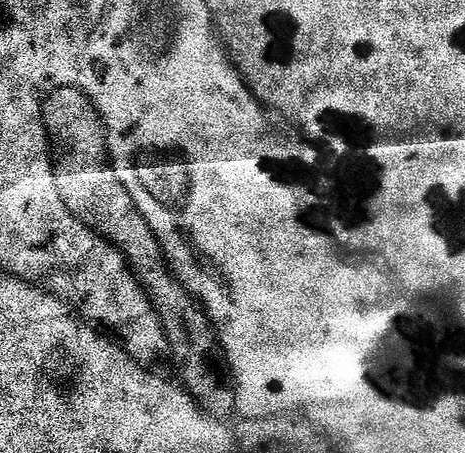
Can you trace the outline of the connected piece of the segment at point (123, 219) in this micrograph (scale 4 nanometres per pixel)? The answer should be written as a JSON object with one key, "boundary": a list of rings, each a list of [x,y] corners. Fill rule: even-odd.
{"boundary":[[[54,88],[53,91],[47,93],[47,98],[43,101],[43,126],[46,139],[49,141],[50,155],[51,152],[55,155],[55,161],[53,161],[55,181],[65,206],[78,220],[83,221],[85,227],[109,241],[122,255],[123,252],[127,255],[126,263],[135,273],[136,280],[151,299],[151,306],[159,315],[159,322],[163,325],[167,335],[169,357],[171,356],[176,370],[179,371],[180,378],[178,379],[182,387],[187,389],[189,395],[204,412],[208,412],[215,419],[226,421],[227,416],[234,417],[239,407],[239,399],[235,389],[235,377],[229,374],[229,365],[223,354],[223,346],[217,339],[217,333],[206,311],[180,283],[175,273],[169,270],[169,261],[163,254],[163,248],[159,245],[154,230],[141,214],[141,210],[137,210],[129,190],[125,190],[125,186],[120,182],[118,171],[112,164],[107,150],[107,130],[103,127],[103,119],[99,117],[99,111],[95,109],[94,102],[76,88]]]}

